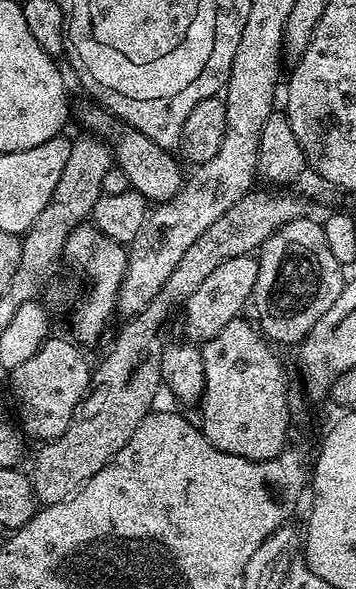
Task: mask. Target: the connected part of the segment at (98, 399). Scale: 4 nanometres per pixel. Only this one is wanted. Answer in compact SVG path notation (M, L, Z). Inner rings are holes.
M290 191L258 192L246 193L237 203L232 203L232 207L228 207L228 211L224 211L224 215L220 215L220 219L216 219L216 223L212 223L212 227L208 227L208 231L204 231L204 235L200 235L200 239L196 239L196 243L192 243L188 251L184 251L180 263L176 263L176 271L168 275L168 283L164 283L156 299L152 299L152 303L148 303L144 311L135 313L125 322L126 326L119 331L118 338L115 339L114 346L110 349L110 354L93 370L92 384L86 396L79 403L78 410L72 415L68 423L68 431L64 431L64 435L60 435L55 441L45 442L39 448L42 450L39 451L38 458L34 461L32 480L34 493L42 505L55 505L71 497L73 493L77 493L82 486L88 483L88 479L92 479L92 475L96 475L96 471L104 468L126 446L128 439L132 439L132 431L136 431L136 427L140 427L142 420L152 411L152 399L156 395L156 387L163 385L160 371L164 348L162 324L169 319L170 312L177 305L178 308L185 306L192 291L196 291L196 287L200 287L200 283L204 283L204 279L208 279L208 275L212 275L212 271L216 271L220 263L261 250L262 244L273 233L280 231L280 227L296 219L308 219L321 223L328 216L328 209L324 206L317 205L316 202L309 201L306 197L293 197Z

